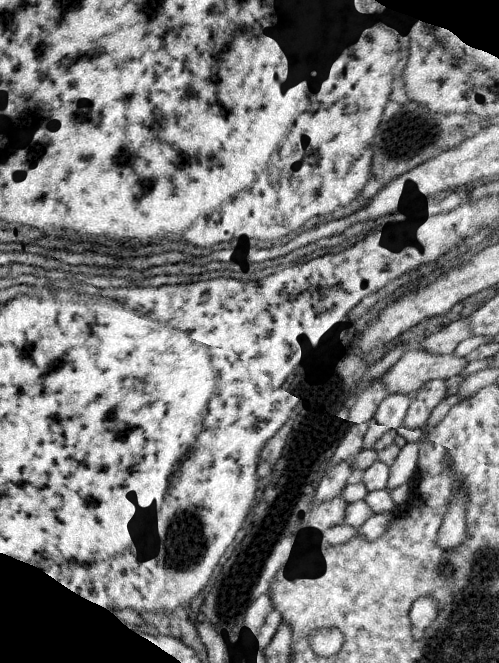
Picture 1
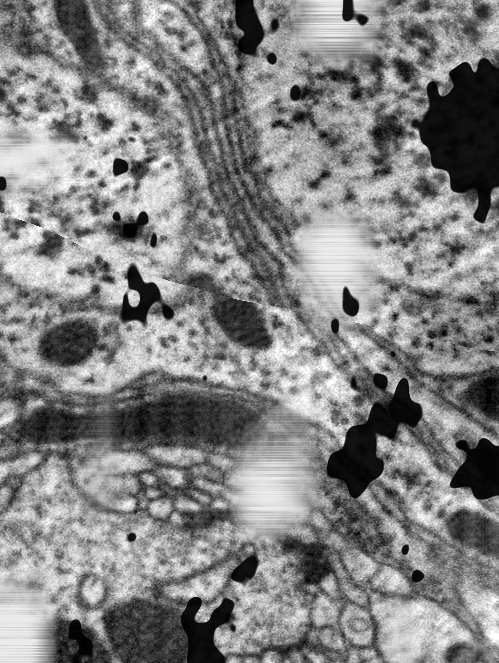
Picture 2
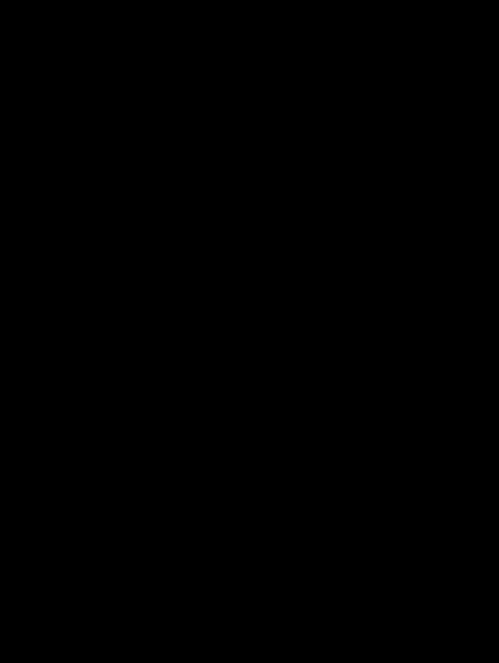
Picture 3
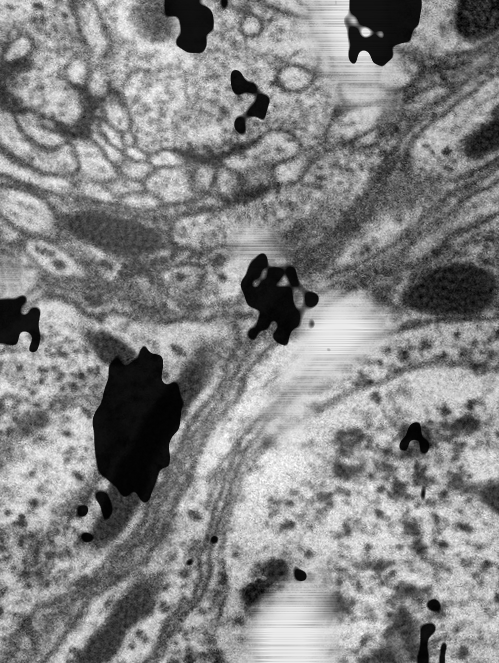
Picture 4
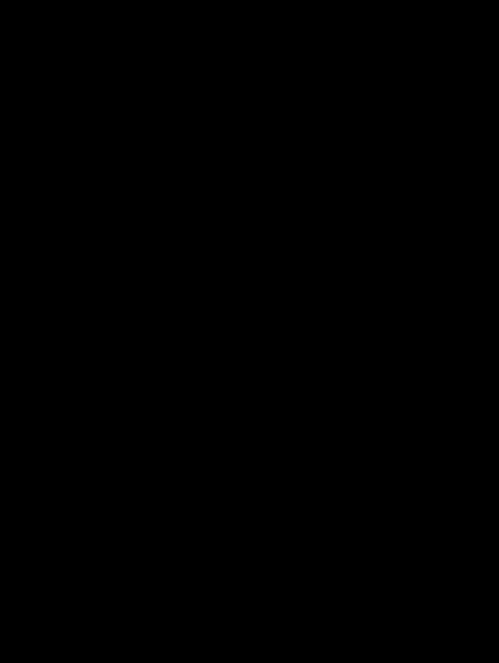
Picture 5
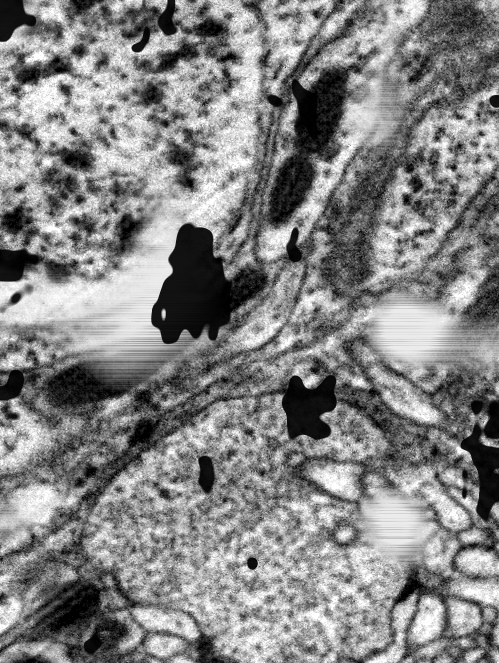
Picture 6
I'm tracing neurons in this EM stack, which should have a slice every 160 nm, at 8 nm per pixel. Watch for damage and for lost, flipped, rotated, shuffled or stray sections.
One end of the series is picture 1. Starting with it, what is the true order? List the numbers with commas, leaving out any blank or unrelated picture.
1, 2, 4, 6

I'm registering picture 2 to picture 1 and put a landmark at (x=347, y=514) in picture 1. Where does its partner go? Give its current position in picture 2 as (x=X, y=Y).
(x=138, y=488)

